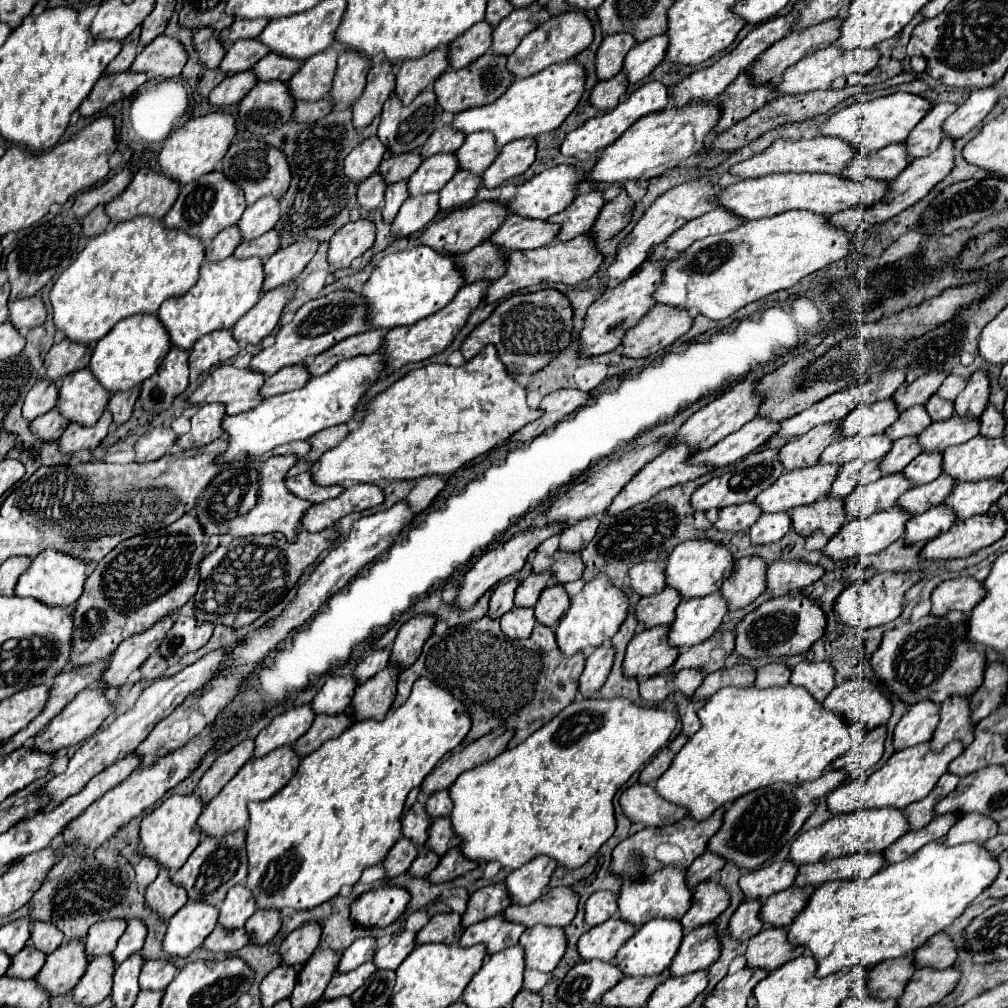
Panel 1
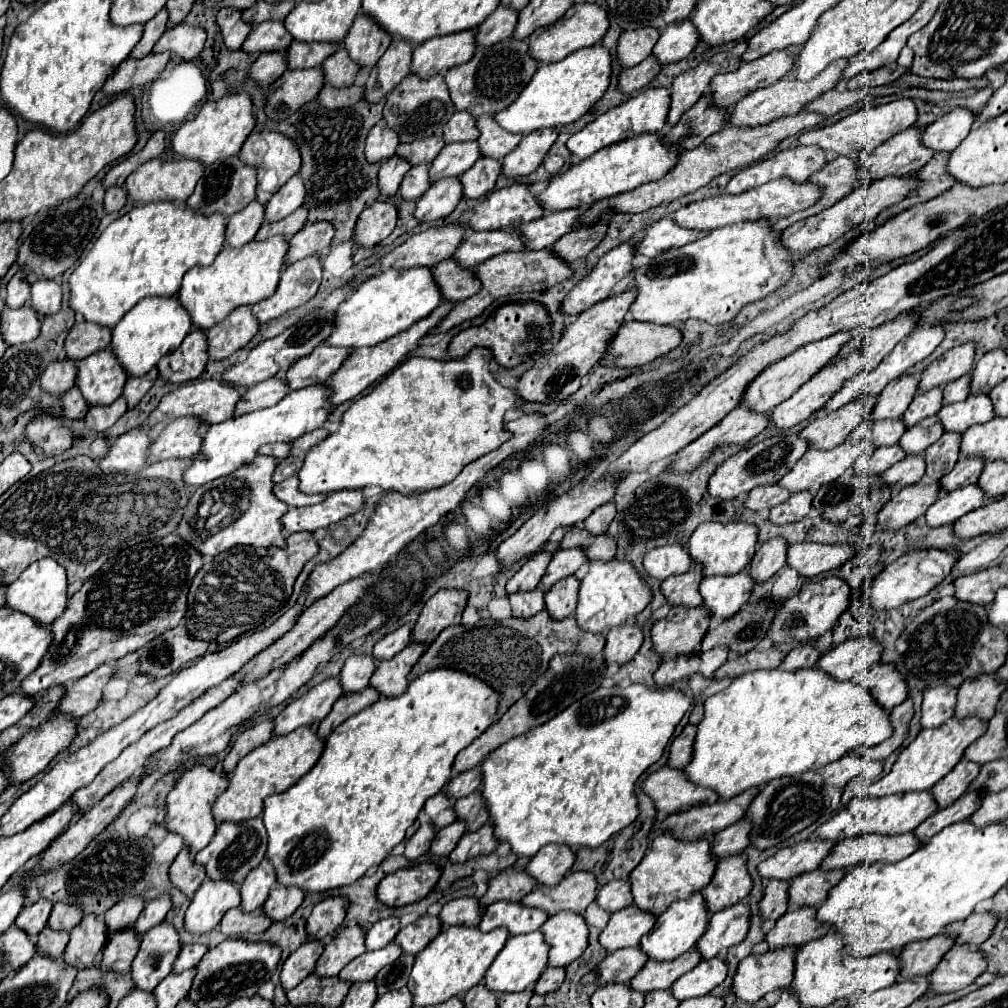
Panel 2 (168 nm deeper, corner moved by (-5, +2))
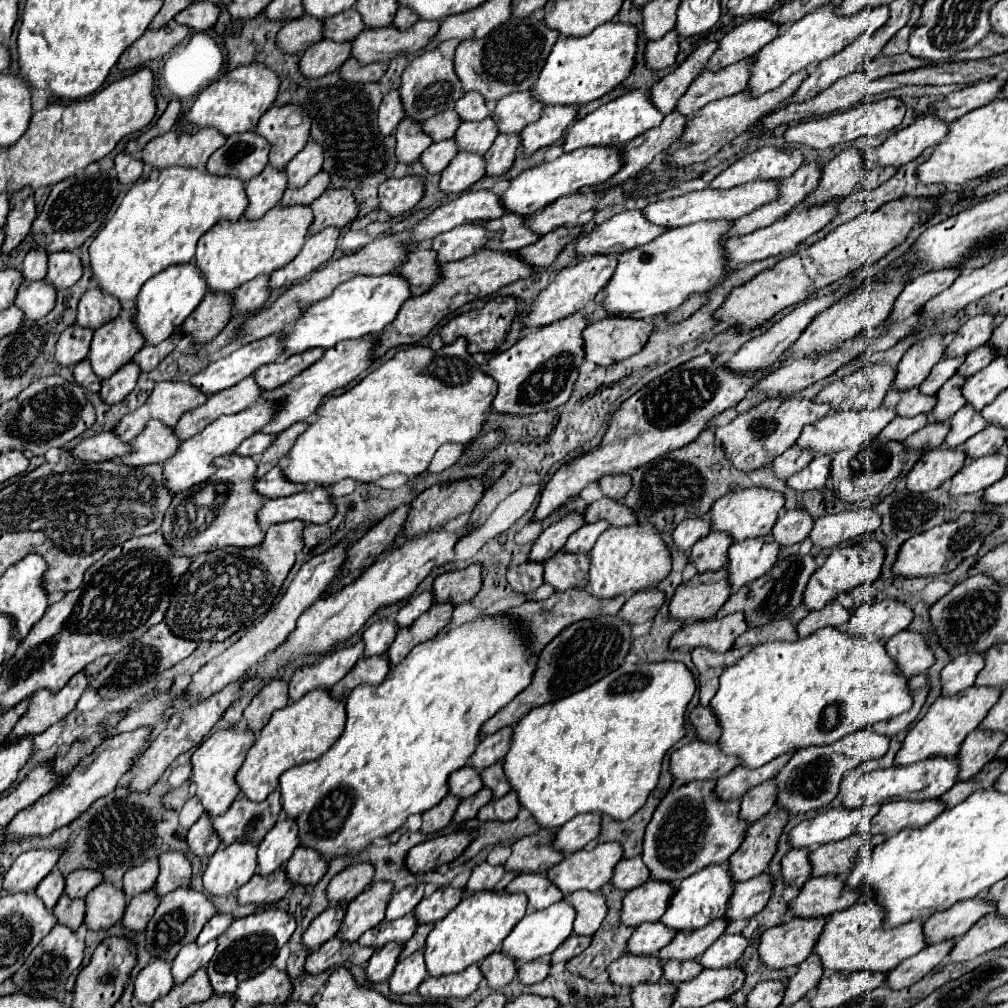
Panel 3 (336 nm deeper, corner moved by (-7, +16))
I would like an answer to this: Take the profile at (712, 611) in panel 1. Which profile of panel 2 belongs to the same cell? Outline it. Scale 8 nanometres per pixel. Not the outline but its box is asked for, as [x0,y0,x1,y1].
[700,568,754,620]

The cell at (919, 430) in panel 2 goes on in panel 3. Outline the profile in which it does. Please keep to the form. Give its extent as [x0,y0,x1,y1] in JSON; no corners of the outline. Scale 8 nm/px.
[928,374,966,422]

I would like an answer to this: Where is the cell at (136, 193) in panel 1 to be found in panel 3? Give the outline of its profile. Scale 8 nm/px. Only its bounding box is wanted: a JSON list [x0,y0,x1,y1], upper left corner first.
[140,128,226,170]

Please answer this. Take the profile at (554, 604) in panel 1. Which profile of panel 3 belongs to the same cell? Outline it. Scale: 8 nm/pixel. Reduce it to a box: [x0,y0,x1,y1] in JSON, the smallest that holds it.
[544,552,588,592]

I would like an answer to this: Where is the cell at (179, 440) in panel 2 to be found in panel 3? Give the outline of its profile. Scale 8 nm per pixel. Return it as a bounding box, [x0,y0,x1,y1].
[122,420,182,466]

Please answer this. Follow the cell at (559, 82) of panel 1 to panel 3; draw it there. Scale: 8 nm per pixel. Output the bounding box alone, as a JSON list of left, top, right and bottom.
[530,22,636,106]

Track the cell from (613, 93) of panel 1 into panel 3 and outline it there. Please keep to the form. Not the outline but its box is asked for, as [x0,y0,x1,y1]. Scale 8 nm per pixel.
[644,30,678,70]

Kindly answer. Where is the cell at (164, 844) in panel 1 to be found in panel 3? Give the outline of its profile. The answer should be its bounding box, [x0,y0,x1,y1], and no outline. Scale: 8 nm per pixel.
[190,730,254,816]

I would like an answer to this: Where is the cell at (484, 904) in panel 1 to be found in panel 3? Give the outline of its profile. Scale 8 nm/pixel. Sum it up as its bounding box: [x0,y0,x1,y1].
[504,836,564,874]

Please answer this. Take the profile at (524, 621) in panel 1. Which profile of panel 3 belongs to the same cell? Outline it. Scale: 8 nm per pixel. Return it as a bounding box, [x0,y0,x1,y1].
[508,562,544,594]

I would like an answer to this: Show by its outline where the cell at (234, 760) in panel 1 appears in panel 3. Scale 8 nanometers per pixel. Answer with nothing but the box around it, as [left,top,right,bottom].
[244,680,288,734]

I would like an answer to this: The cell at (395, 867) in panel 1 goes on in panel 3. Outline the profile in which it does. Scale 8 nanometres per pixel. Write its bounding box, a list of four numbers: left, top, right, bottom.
[420,796,460,834]

